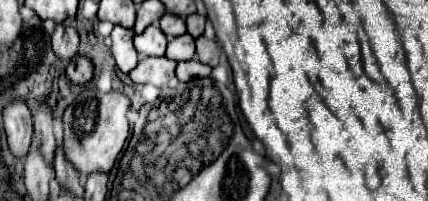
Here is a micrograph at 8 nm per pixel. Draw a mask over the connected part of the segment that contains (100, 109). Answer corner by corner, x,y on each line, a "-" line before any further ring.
83,89
83,93
65,109
63,149
67,161
79,171
81,181
91,173
109,173
113,169
115,159
129,137
127,109
129,99
123,93
99,93
95,89

